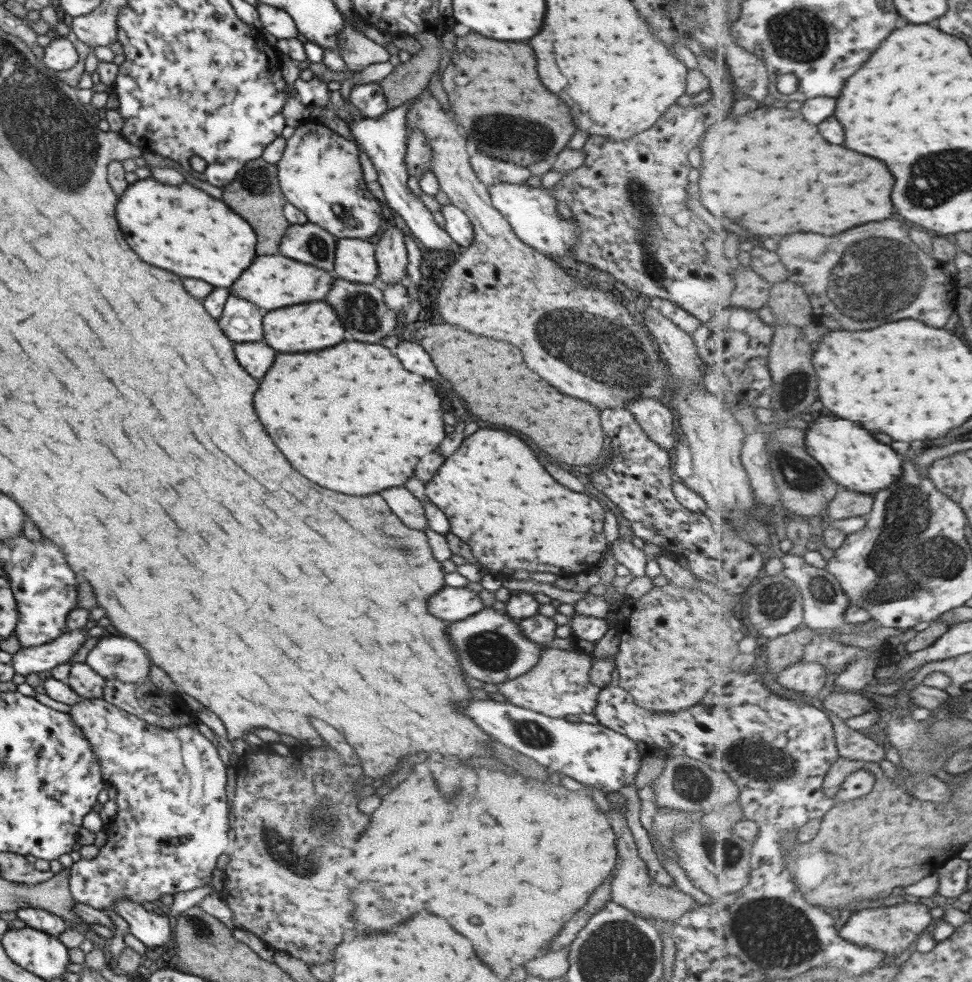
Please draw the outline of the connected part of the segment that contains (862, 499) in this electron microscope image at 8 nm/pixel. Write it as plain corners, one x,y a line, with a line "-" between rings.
840,491
835,500
830,503
831,508
827,511
833,520
844,520
844,518
854,518
854,516
868,516
874,509
877,497
860,491

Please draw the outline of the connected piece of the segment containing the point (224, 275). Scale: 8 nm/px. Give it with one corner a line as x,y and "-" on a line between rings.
146,178
138,180
128,186
128,190
122,194
118,206
116,206
116,220
120,224
120,230
124,230
124,238
128,246
148,264
156,268
170,270
184,278
198,278
204,280
216,288
230,288
236,278
250,266
254,260
254,248
256,248
256,234
250,228
250,224
240,218
238,214
230,212
230,208
206,192
180,184
180,186
166,186
158,180

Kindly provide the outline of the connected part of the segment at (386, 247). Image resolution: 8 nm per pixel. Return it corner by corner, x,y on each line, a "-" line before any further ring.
395,224
386,226
386,230
375,244
375,259
378,263
376,284
382,289
396,282
406,282
408,275
406,240
404,233

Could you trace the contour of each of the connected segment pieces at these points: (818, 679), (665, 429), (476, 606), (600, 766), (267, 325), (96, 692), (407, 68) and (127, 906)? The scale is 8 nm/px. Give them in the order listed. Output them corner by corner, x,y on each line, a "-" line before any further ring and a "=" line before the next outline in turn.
800,660
780,674
778,683
811,697
818,697
828,682
829,674
828,668
820,662
=
634,398
634,400
626,402
626,409
634,415
634,418
638,421
642,430
646,432
646,436
652,439
652,442
656,442
658,446
664,446
671,453
673,452
675,444
672,432
674,432
677,423
675,411
665,401
654,400
654,398
=
446,586
436,596
432,596
432,602
430,602
432,614
447,622
464,620
484,608
479,594
466,587
=
493,699
474,700
464,710
480,729
492,734
504,746
514,748
534,758
538,764
548,766
600,792
617,792
624,786
634,784
634,777
642,764
643,756
636,748
636,742
600,723
589,724
552,718
520,708
508,701
498,702
=
314,301
304,306
284,306
282,309
270,310
263,316
264,342
280,352
308,352
328,346
336,346
344,340
344,326
336,318
336,310
328,302
=
76,663
71,666
67,683
84,699
102,698
104,694
105,679
85,663
=
418,32
413,38
422,47
418,54
404,64
398,64
394,72
378,83
388,104
388,111
416,99
428,86
443,59
441,40
434,33
=
128,898
114,902
112,910
128,922
128,932
146,946
158,948
172,940
172,926
168,916
149,913
141,904

